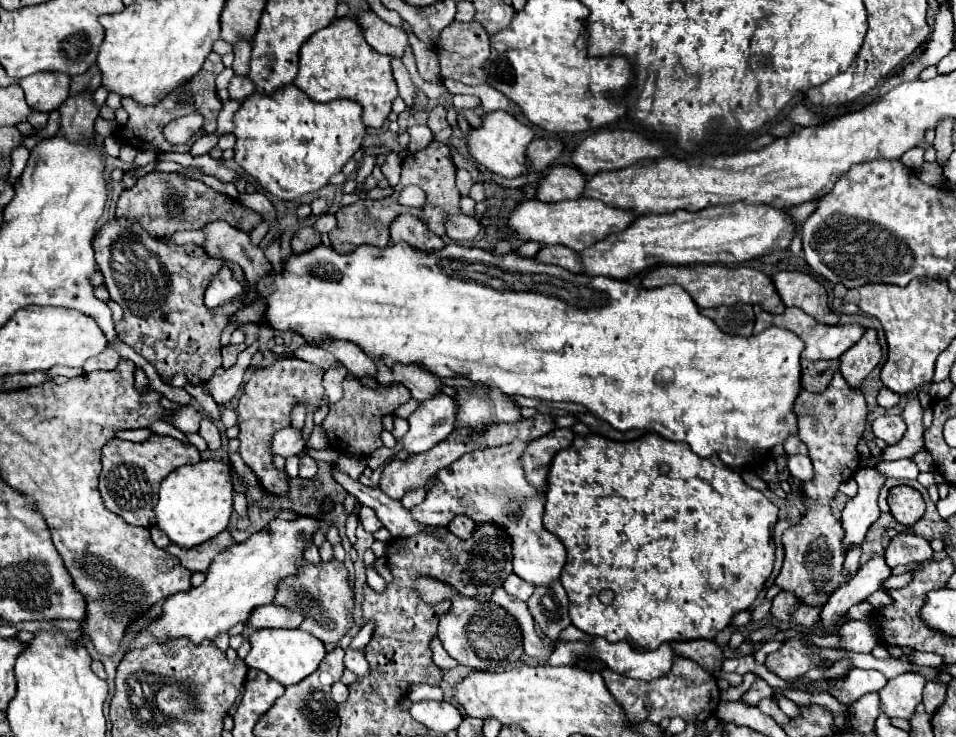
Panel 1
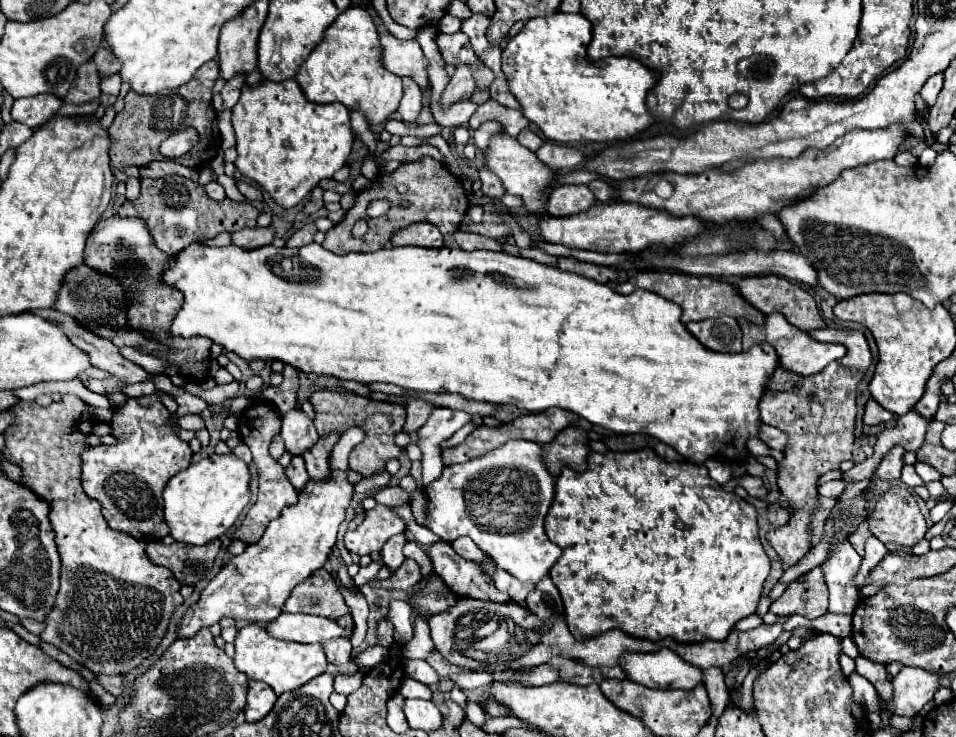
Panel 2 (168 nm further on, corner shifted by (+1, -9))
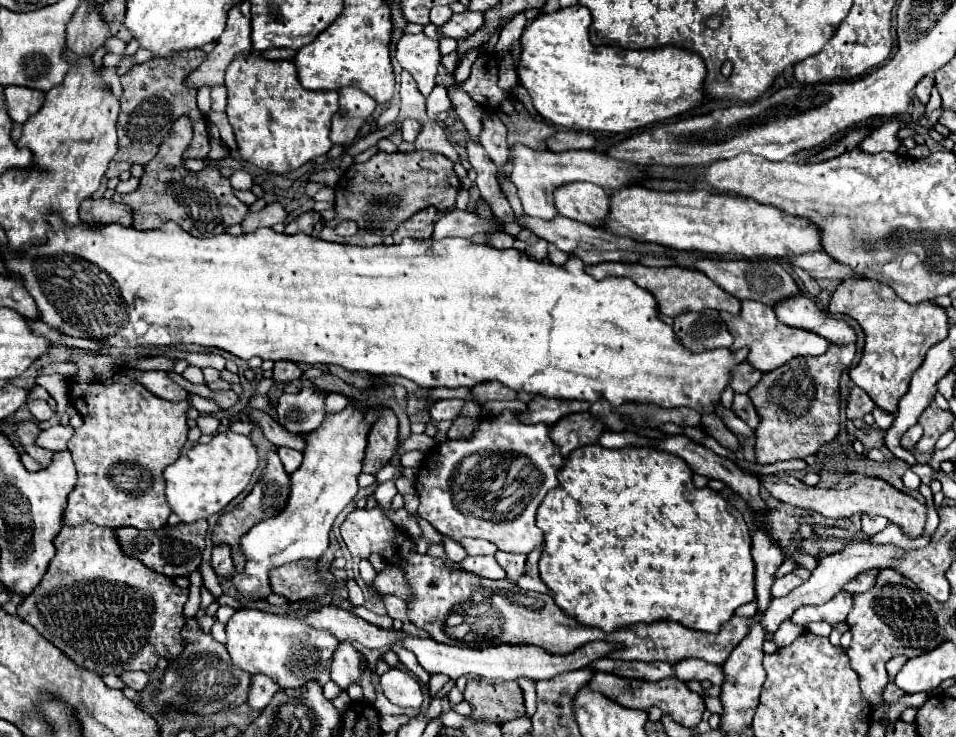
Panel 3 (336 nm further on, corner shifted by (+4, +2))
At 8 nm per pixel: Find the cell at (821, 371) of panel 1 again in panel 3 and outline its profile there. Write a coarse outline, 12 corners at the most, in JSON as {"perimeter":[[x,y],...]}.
{"perimeter":[[744,361],[732,371],[732,389],[748,393],[762,373]]}

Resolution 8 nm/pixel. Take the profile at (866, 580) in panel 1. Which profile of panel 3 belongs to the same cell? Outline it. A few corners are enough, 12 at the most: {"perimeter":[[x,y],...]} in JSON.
{"perimeter":[[862,515],[862,531],[876,535],[888,525],[886,517]]}

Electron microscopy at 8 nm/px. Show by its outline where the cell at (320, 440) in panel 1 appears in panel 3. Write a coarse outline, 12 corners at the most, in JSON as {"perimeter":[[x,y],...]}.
{"perimeter":[[280,447],[278,455],[288,475],[304,459],[300,451]]}

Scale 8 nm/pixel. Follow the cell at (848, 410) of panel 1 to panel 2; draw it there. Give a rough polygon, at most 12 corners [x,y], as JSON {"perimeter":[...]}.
{"perimeter":[[831,362],[761,420],[789,440],[779,490],[795,504],[767,532],[783,568],[809,552],[817,480],[851,460],[863,372]]}

